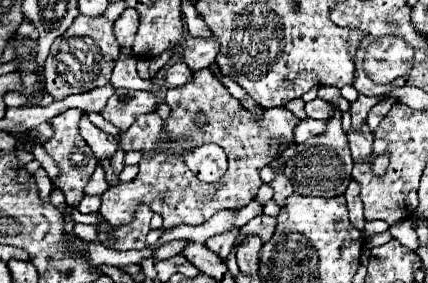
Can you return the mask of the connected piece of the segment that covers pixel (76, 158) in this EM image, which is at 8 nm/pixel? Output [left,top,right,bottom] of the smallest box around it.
[42,108,98,208]

